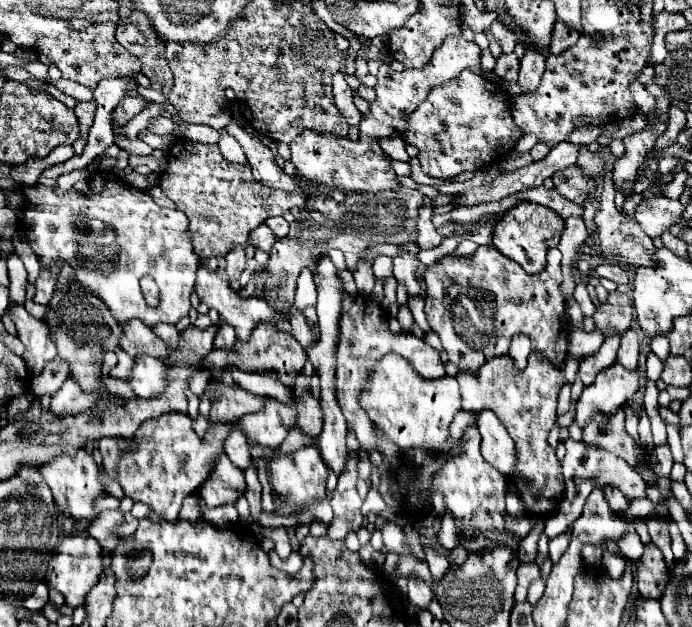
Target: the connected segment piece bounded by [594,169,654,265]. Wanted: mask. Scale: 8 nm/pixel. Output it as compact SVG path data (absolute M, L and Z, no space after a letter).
M612 169L604 175L604 189L600 195L600 209L596 211L596 225L600 231L600 243L602 249L616 261L620 263L630 263L630 265L646 265L646 263L654 263L654 245L652 239L648 235L642 235L638 223L622 219L622 215L618 215L616 207L614 207L614 185L610 183L610 175Z

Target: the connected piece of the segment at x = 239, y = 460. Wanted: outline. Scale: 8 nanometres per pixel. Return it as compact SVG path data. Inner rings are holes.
M232 429L228 433L228 437L224 439L224 453L242 471L250 465L250 459L252 459L252 455L250 455L250 443L248 443L246 435L240 429Z

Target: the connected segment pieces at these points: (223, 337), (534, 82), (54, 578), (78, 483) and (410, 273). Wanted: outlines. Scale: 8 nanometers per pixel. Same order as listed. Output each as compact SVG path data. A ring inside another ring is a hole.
M222 323L222 325L218 327L216 339L214 339L214 347L216 347L216 349L230 349L230 347L234 347L234 343L236 343L234 329L232 329L228 323Z
M526 49L524 57L520 59L520 75L518 75L518 83L522 87L522 91L534 91L534 87L538 87L542 71L544 71L544 61L546 61L546 53L542 53L540 49Z
M52 559L44 581L64 595L66 605L80 607L90 587L98 583L100 573L102 559Z
M80 449L76 459L72 459L72 457L54 459L54 465L42 467L42 475L44 475L44 481L50 485L50 489L54 493L54 503L64 513L70 513L74 519L90 519L90 521L94 521L94 501L100 495L106 495L106 493L102 491L102 485L98 481L98 469L96 469L96 463L94 463L92 455L88 455L84 451L86 449Z
M410 241L410 243L402 243L398 255L394 257L394 277L398 279L398 283L404 283L410 291L410 297L420 293L420 281L416 279L416 269L418 269L418 243Z

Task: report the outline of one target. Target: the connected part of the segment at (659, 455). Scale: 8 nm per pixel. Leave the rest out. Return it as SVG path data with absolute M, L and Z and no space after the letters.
M664 443L662 447L654 447L654 451L650 455L650 465L652 465L656 477L664 477L664 479L670 477L670 469L674 465L674 459L672 459L668 443Z

